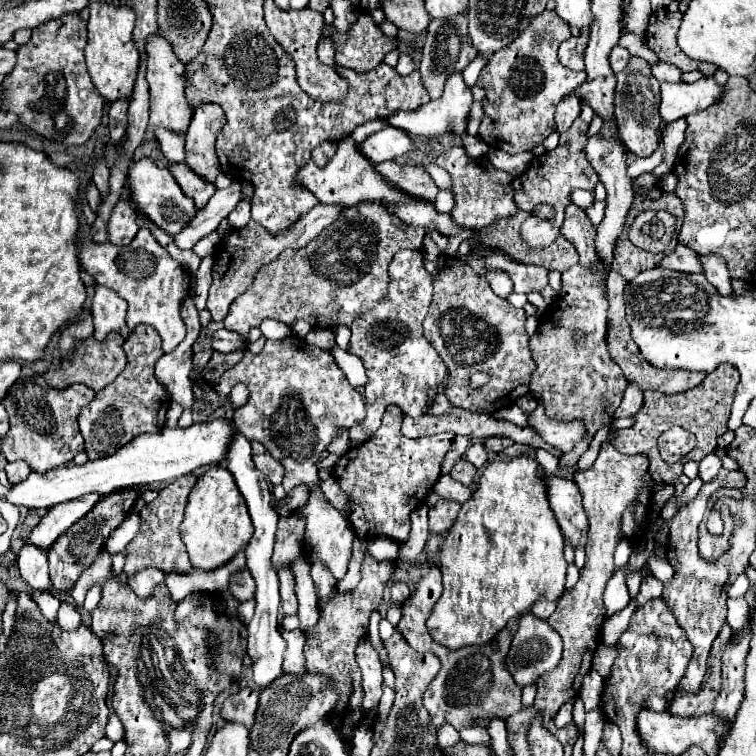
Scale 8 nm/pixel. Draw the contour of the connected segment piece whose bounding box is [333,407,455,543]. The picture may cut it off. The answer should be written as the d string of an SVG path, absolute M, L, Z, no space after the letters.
M389 407L379 431L359 447L351 447L333 467L343 491L351 495L349 521L361 539L379 535L403 543L409 537L409 515L425 499L441 475L441 463L451 449L453 433L439 433L421 439L407 439L401 433L403 411Z

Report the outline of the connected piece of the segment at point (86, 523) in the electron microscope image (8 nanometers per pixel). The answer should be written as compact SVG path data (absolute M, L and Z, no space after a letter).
M129 491L129 495L109 495L97 503L97 507L85 515L85 519L77 521L69 531L65 531L47 551L49 557L49 575L53 581L53 587L59 591L71 591L79 575L95 561L95 557L101 553L101 547L109 533L131 513L133 503L137 499L137 491Z

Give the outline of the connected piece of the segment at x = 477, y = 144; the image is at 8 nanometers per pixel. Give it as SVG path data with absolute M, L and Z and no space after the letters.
M463 135L461 145L463 145L465 153L469 157L473 157L473 159L477 159L477 157L481 157L481 155L485 155L489 151L487 143L483 143L479 137L471 137L471 135Z

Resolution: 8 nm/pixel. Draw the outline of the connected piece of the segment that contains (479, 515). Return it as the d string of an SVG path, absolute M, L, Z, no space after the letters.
M527 453L511 461L493 461L485 467L479 487L461 511L439 549L443 595L427 619L435 643L449 649L489 643L511 617L529 613L537 599L557 601L565 591L567 563L563 559L563 533L547 501L547 483L537 473L537 461Z

